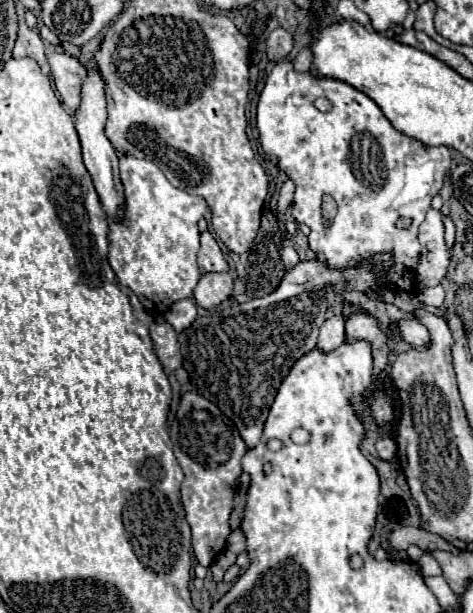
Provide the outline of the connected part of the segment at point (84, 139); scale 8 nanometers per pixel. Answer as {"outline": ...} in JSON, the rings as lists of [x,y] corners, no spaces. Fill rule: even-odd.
{"outline":[[[95,64],[87,66],[87,74],[81,80],[81,94],[79,96],[81,96],[81,104],[75,110],[73,120],[75,120],[75,130],[77,130],[77,136],[79,136],[79,142],[81,142],[81,150],[83,150],[83,164],[85,164],[85,168],[89,170],[89,174],[93,178],[93,184],[95,184],[95,190],[101,198],[105,214],[109,218],[115,218],[115,216],[121,216],[123,186],[121,186],[121,180],[119,180],[119,174],[117,174],[119,158],[117,158],[115,148],[111,146],[109,138],[105,136],[105,122],[107,122],[105,82],[103,82],[101,72]]]}

